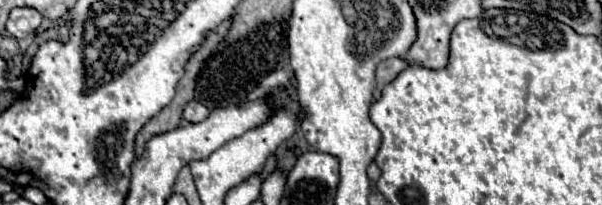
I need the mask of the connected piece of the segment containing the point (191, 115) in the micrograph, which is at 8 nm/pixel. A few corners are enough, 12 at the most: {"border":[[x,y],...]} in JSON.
{"border":[[188,102],[184,120],[198,124],[208,118],[208,108],[200,102]]}

